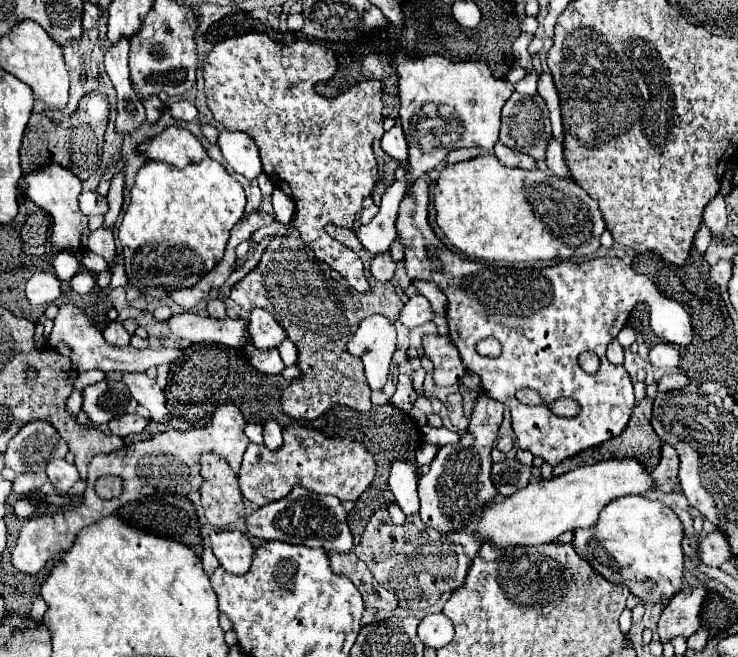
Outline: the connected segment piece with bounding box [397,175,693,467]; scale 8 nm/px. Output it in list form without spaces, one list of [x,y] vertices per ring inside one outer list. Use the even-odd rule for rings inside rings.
[[[423,175],[419,177],[405,199],[399,205],[399,219],[397,219],[397,233],[401,237],[401,243],[405,247],[405,269],[407,275],[415,281],[433,281],[437,287],[447,295],[447,323],[449,323],[449,337],[459,349],[461,361],[465,365],[465,371],[479,375],[481,389],[487,397],[505,403],[511,409],[513,417],[513,431],[517,437],[517,443],[521,449],[531,451],[535,457],[543,457],[551,467],[559,465],[561,461],[589,449],[595,445],[601,445],[619,433],[625,431],[631,411],[635,407],[635,395],[633,385],[629,379],[629,373],[621,365],[613,365],[607,361],[605,351],[607,345],[619,335],[619,331],[627,325],[627,319],[637,303],[647,303],[651,307],[651,317],[654,324],[652,330],[655,335],[665,343],[673,345],[689,345],[693,339],[693,327],[689,313],[681,303],[675,299],[669,299],[663,295],[663,291],[645,275],[635,273],[629,265],[625,265],[617,257],[601,257],[601,259],[589,259],[585,263],[573,263],[573,261],[561,261],[553,267],[493,267],[485,263],[473,263],[469,259],[463,259],[455,253],[451,253],[433,233],[427,221],[427,185],[431,177]],[[485,337],[495,337],[503,345],[503,353],[497,359],[483,357],[477,353],[475,345],[477,341]],[[583,351],[595,351],[601,359],[601,367],[597,373],[589,375],[579,367],[579,355]],[[523,387],[535,389],[543,403],[537,407],[527,407],[517,401],[515,393]],[[573,397],[579,403],[579,415],[575,417],[557,417],[551,411],[551,403],[557,399],[569,399]]]

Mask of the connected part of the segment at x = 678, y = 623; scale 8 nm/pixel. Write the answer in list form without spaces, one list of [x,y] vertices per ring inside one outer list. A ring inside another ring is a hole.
[[[683,589],[665,607],[659,619],[659,635],[671,639],[675,635],[691,637],[699,625],[699,607],[703,603],[705,589]]]

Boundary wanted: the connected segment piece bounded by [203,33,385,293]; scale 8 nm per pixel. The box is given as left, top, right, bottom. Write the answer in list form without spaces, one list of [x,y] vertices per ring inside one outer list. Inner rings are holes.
[[[247,33],[225,39],[217,43],[203,59],[207,107],[211,109],[215,121],[225,125],[229,131],[243,131],[255,139],[261,151],[263,171],[273,181],[273,185],[287,193],[295,203],[295,217],[291,219],[291,225],[261,227],[253,233],[253,241],[259,243],[265,235],[287,235],[293,227],[301,241],[315,251],[317,259],[339,271],[353,289],[367,293],[371,291],[371,285],[365,277],[363,261],[355,251],[331,239],[325,233],[325,225],[333,223],[337,227],[351,227],[355,215],[361,211],[363,199],[371,195],[371,189],[377,181],[377,161],[371,145],[385,133],[381,115],[381,81],[363,81],[343,93],[327,97],[323,95],[323,85],[335,73],[335,53],[327,47],[321,47],[321,43],[299,39],[291,45],[279,45],[263,33]]]

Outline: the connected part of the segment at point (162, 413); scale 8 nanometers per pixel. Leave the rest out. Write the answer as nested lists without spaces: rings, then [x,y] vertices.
[[[125,371],[121,381],[131,391],[131,397],[137,399],[143,407],[149,409],[153,421],[157,421],[157,423],[169,421],[169,415],[167,415],[167,409],[165,409],[165,395],[163,395],[161,387],[155,383],[155,379],[151,379],[147,373]]]

